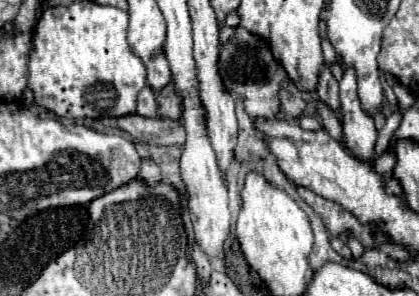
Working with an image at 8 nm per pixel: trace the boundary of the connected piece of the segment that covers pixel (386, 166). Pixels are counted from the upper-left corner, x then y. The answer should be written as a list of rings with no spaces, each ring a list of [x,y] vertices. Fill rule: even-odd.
[[[387,148],[385,154],[381,154],[381,156],[375,160],[373,168],[375,168],[377,174],[389,174],[389,172],[393,170],[393,164],[395,164],[395,162],[397,162],[397,160],[393,160],[393,152],[389,152],[389,148]]]

